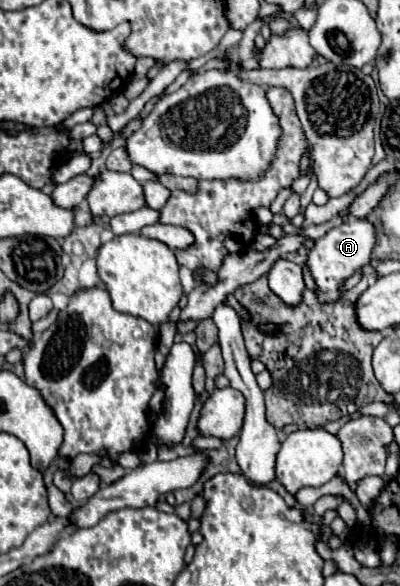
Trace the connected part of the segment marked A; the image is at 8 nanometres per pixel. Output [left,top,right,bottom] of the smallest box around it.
[306,219,376,303]

